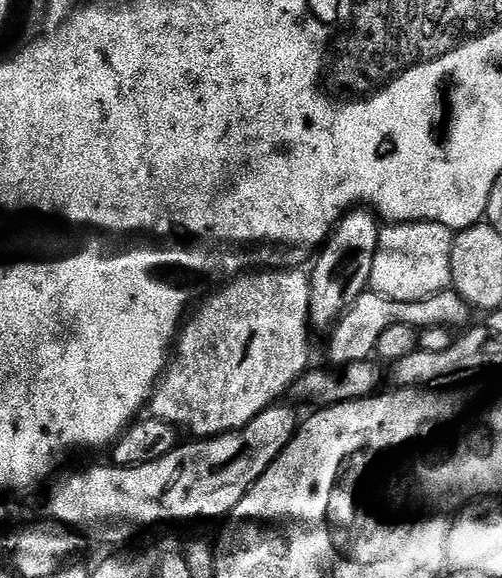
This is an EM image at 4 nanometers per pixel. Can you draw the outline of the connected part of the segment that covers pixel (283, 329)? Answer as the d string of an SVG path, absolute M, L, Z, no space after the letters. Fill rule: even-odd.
M304 269L302 270L262 270L259 274L250 274L243 272L237 276L231 277L194 315L181 323L180 329L176 335L176 345L169 355L165 364L165 369L161 372L161 377L154 383L153 393L150 395L148 410L153 417L164 420L168 425L177 428L179 431L191 430L191 435L199 439L228 434L232 430L242 430L260 412L264 412L269 406L275 405L279 401L278 396L286 391L305 373L311 365L310 362L310 336L306 332L310 326L310 276Z

